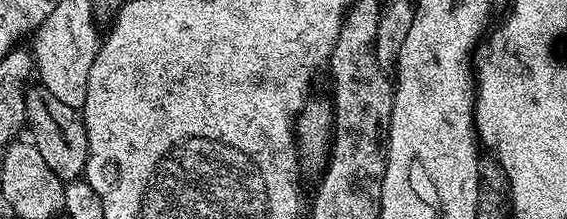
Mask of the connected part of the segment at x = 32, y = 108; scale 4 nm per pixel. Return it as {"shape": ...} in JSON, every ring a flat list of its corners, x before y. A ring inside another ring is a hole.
{"shape":[[34,83,26,91,26,125,40,155,63,183,77,181,85,174,88,135,79,110,68,107,68,103,60,103,52,91,45,89,41,83]]}

